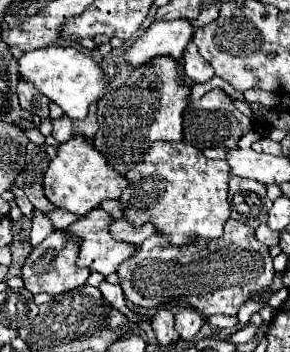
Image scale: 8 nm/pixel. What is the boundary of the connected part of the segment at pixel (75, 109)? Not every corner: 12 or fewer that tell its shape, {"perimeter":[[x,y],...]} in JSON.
{"perimeter":[[47,46],[17,58],[69,118],[83,120],[105,92],[101,68],[81,50]]}

